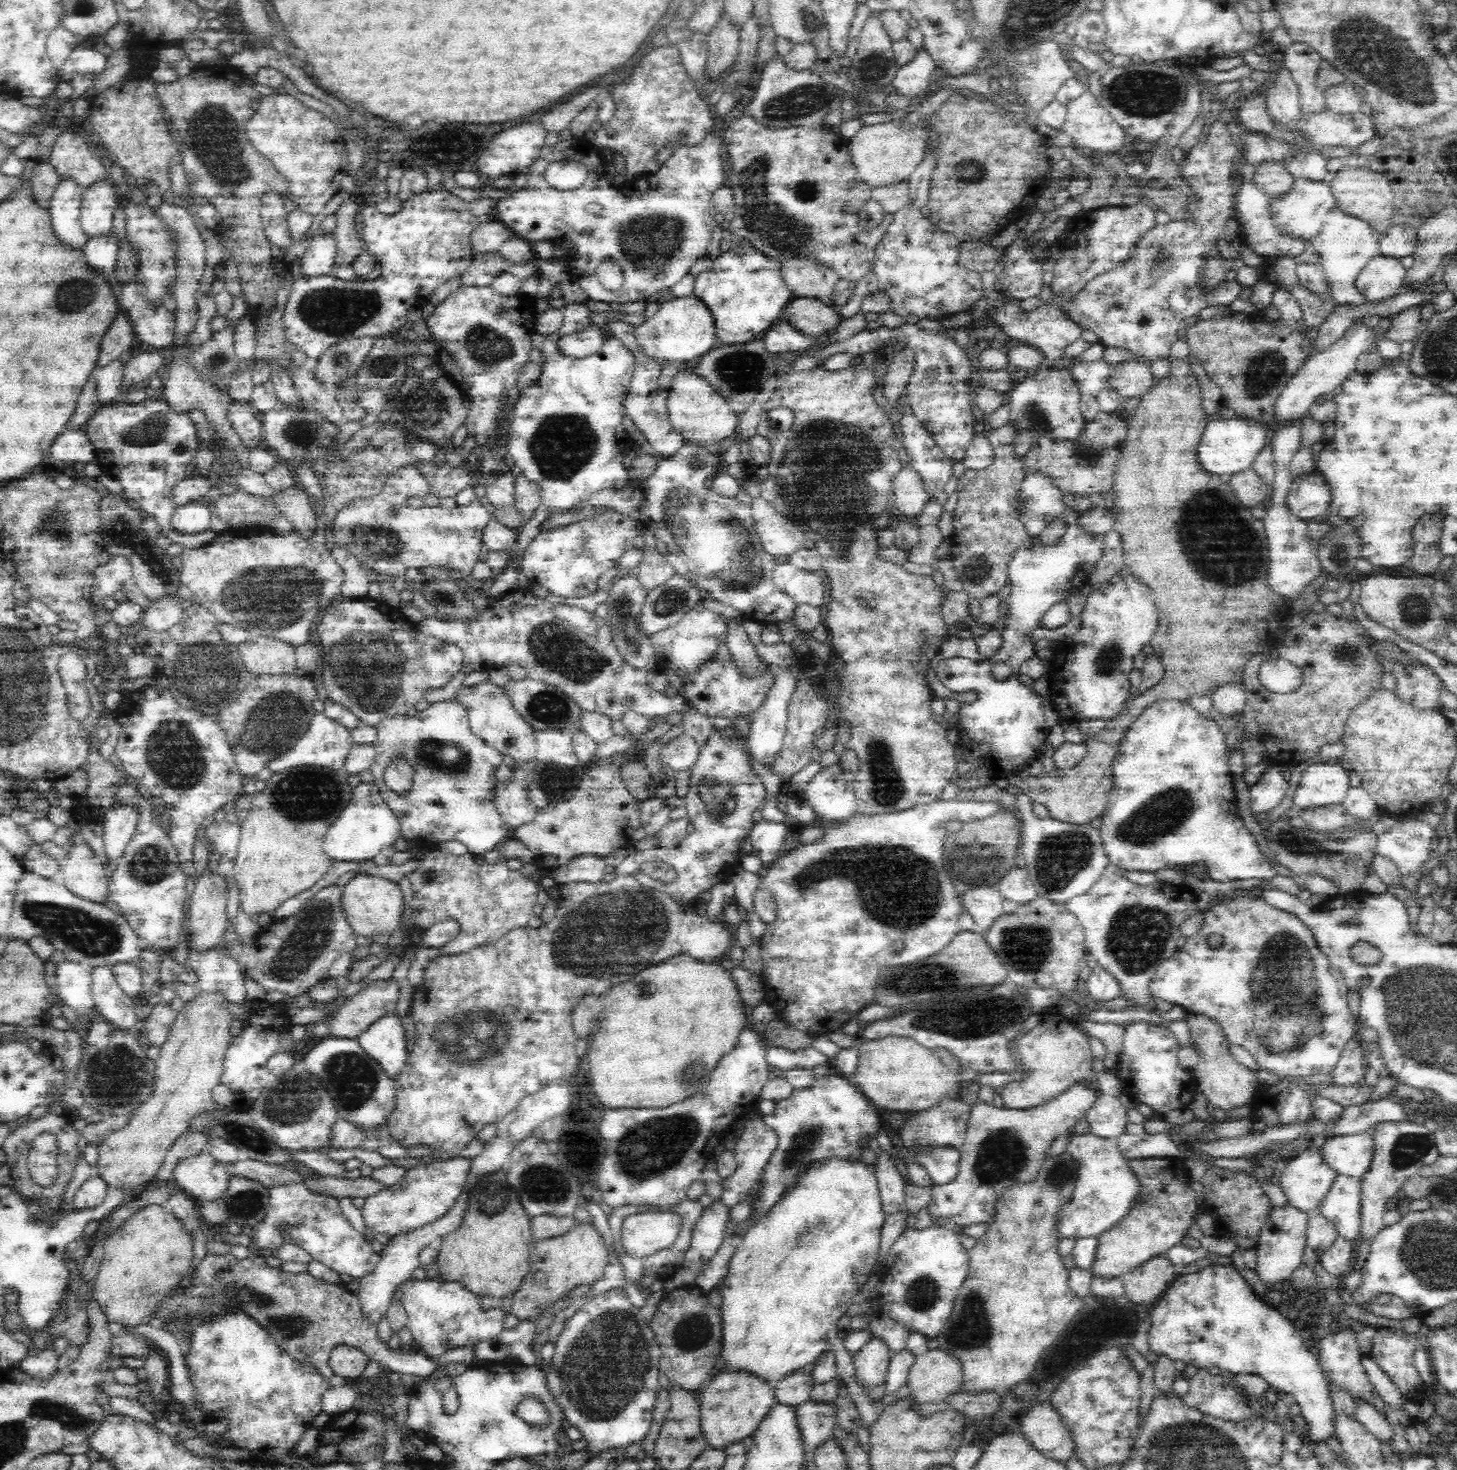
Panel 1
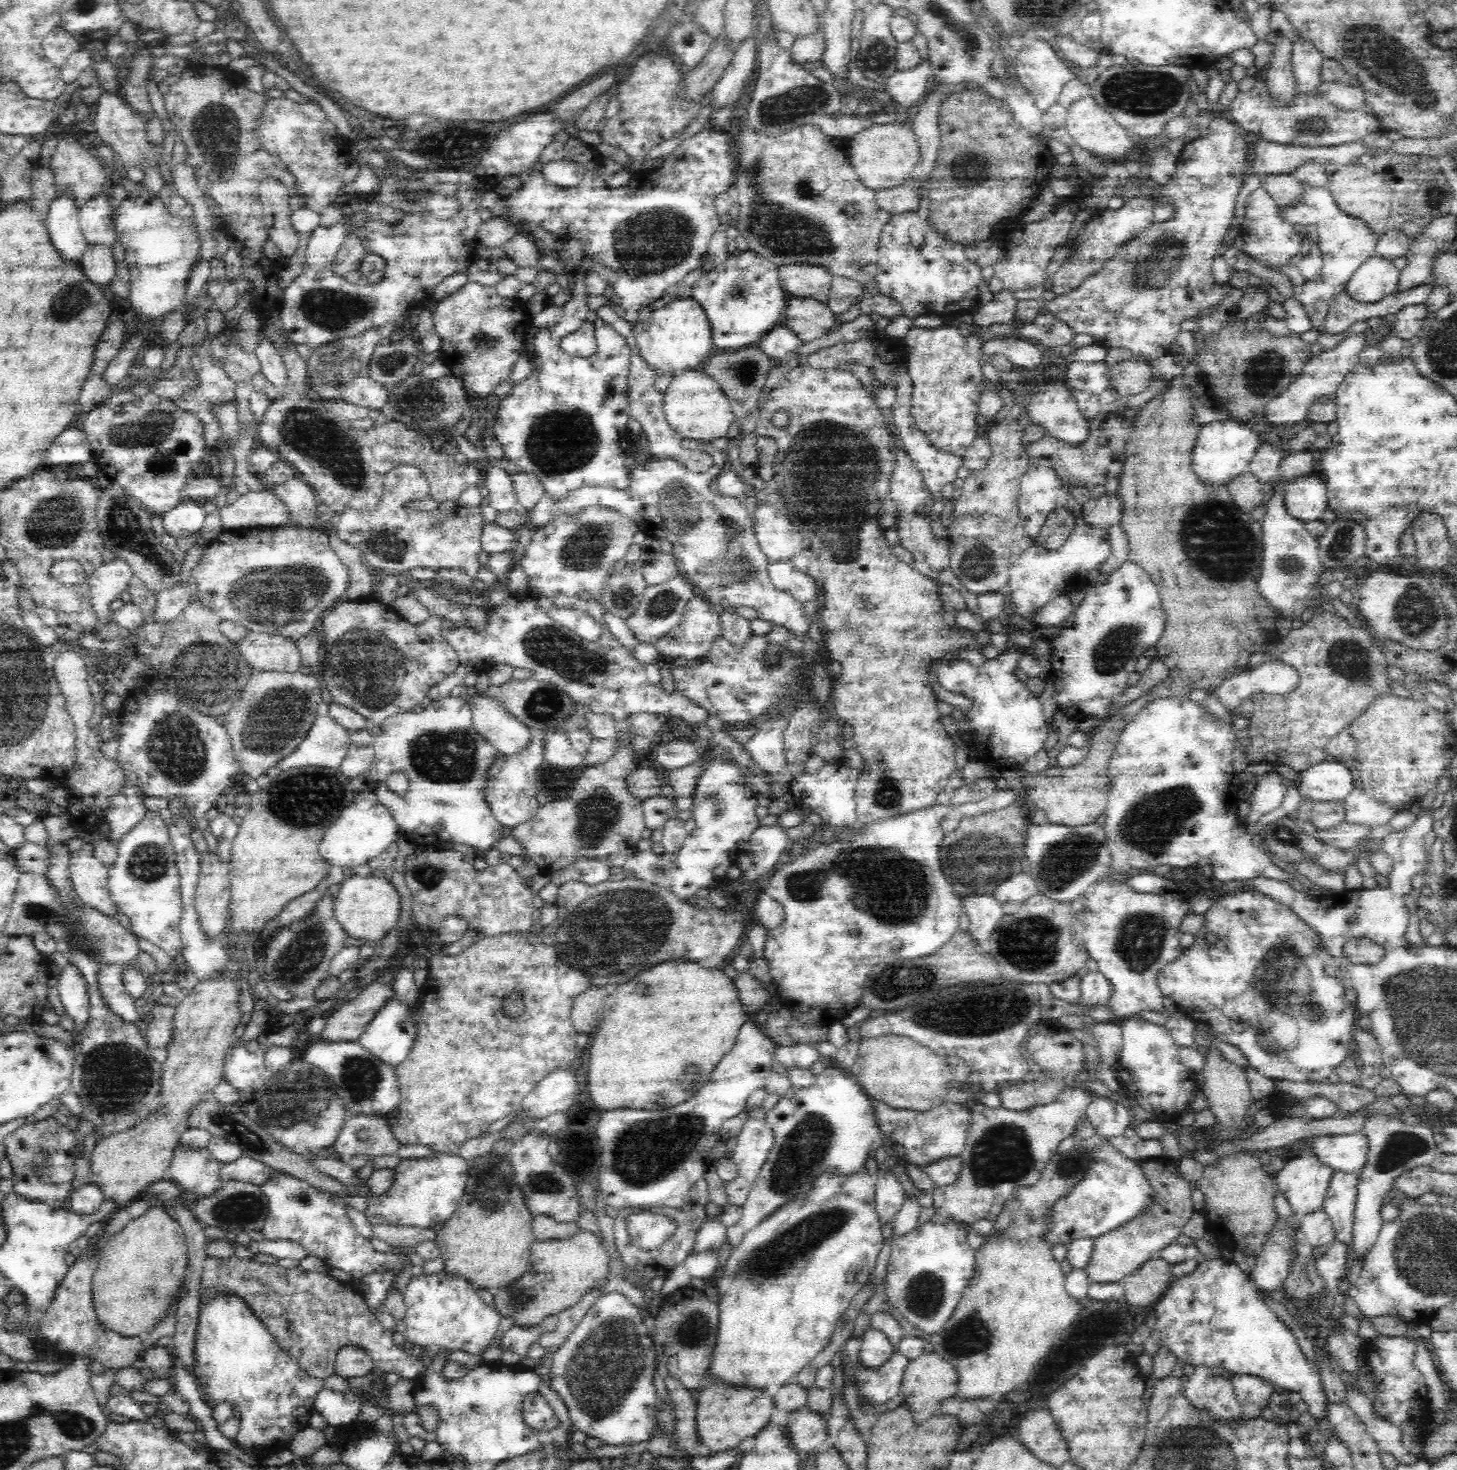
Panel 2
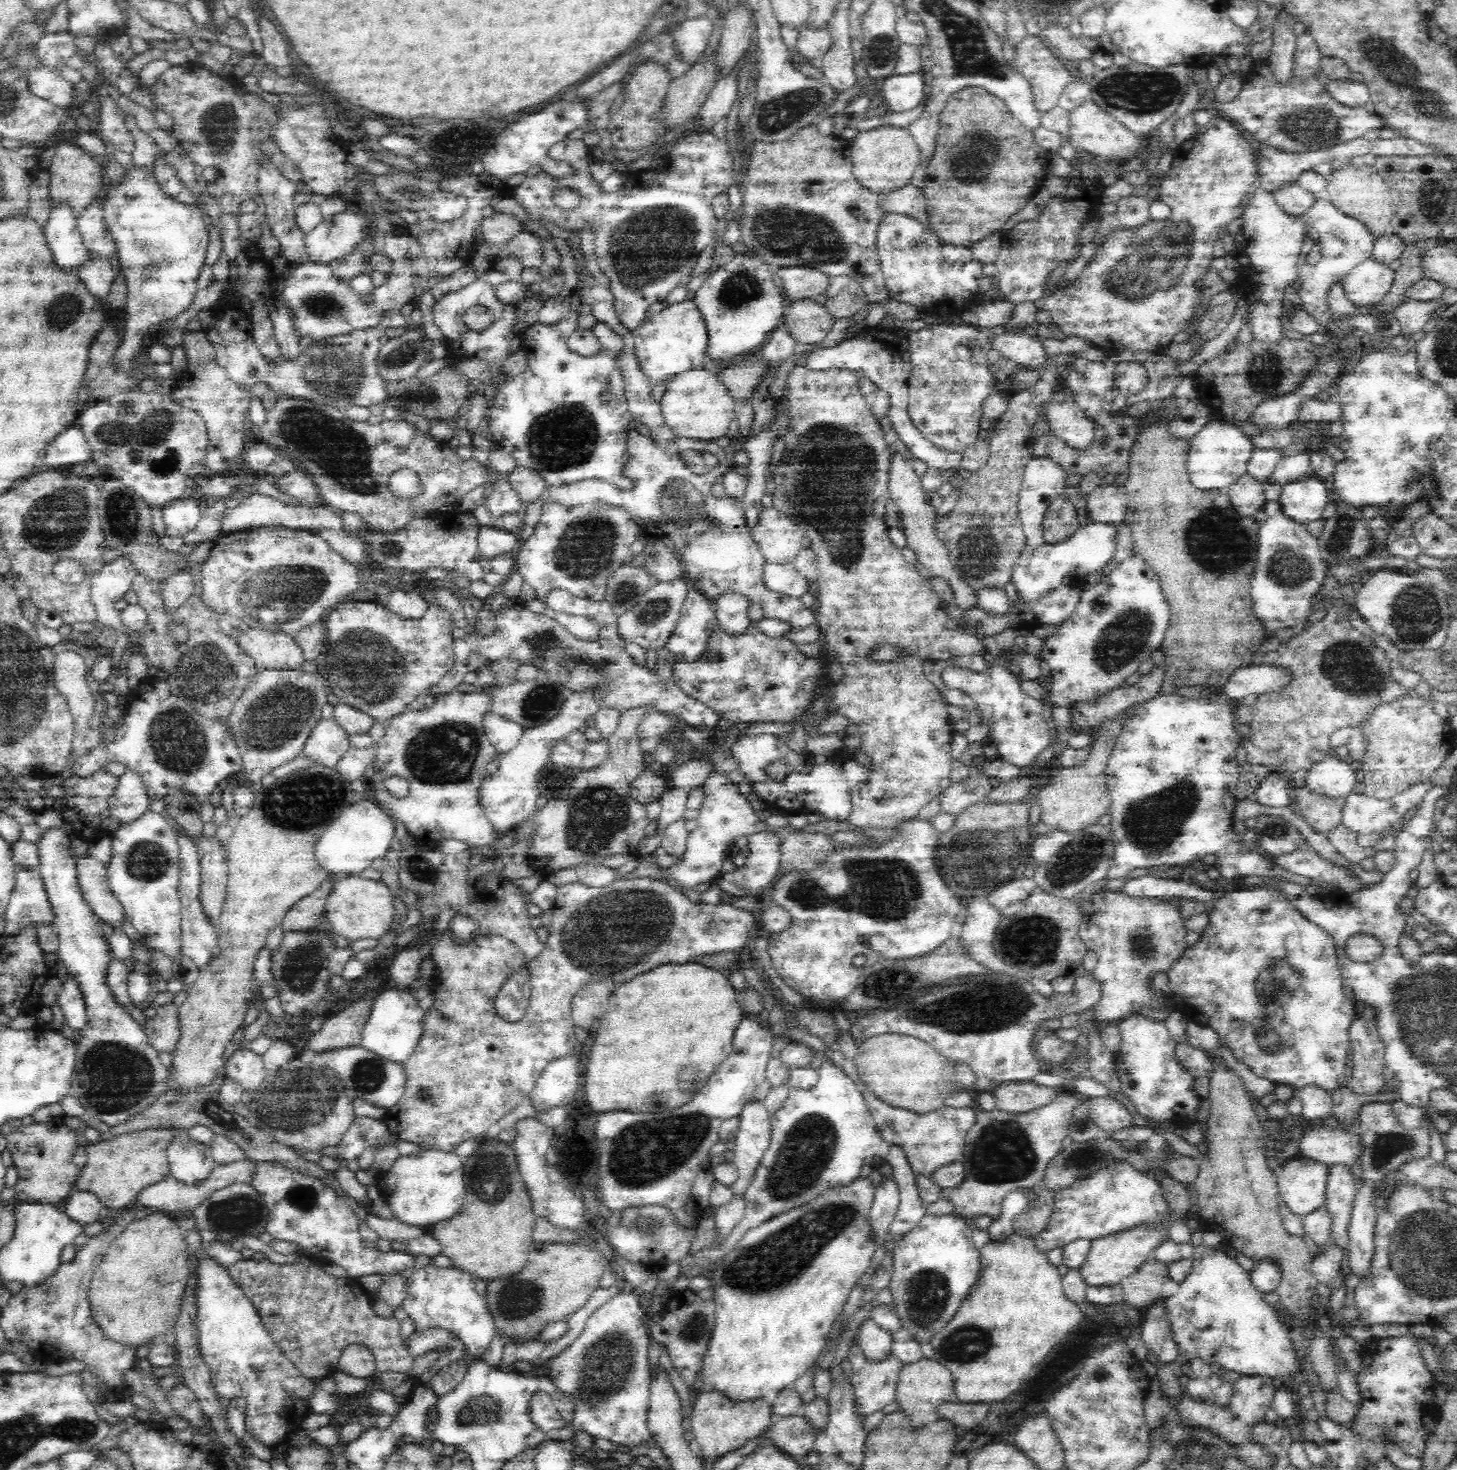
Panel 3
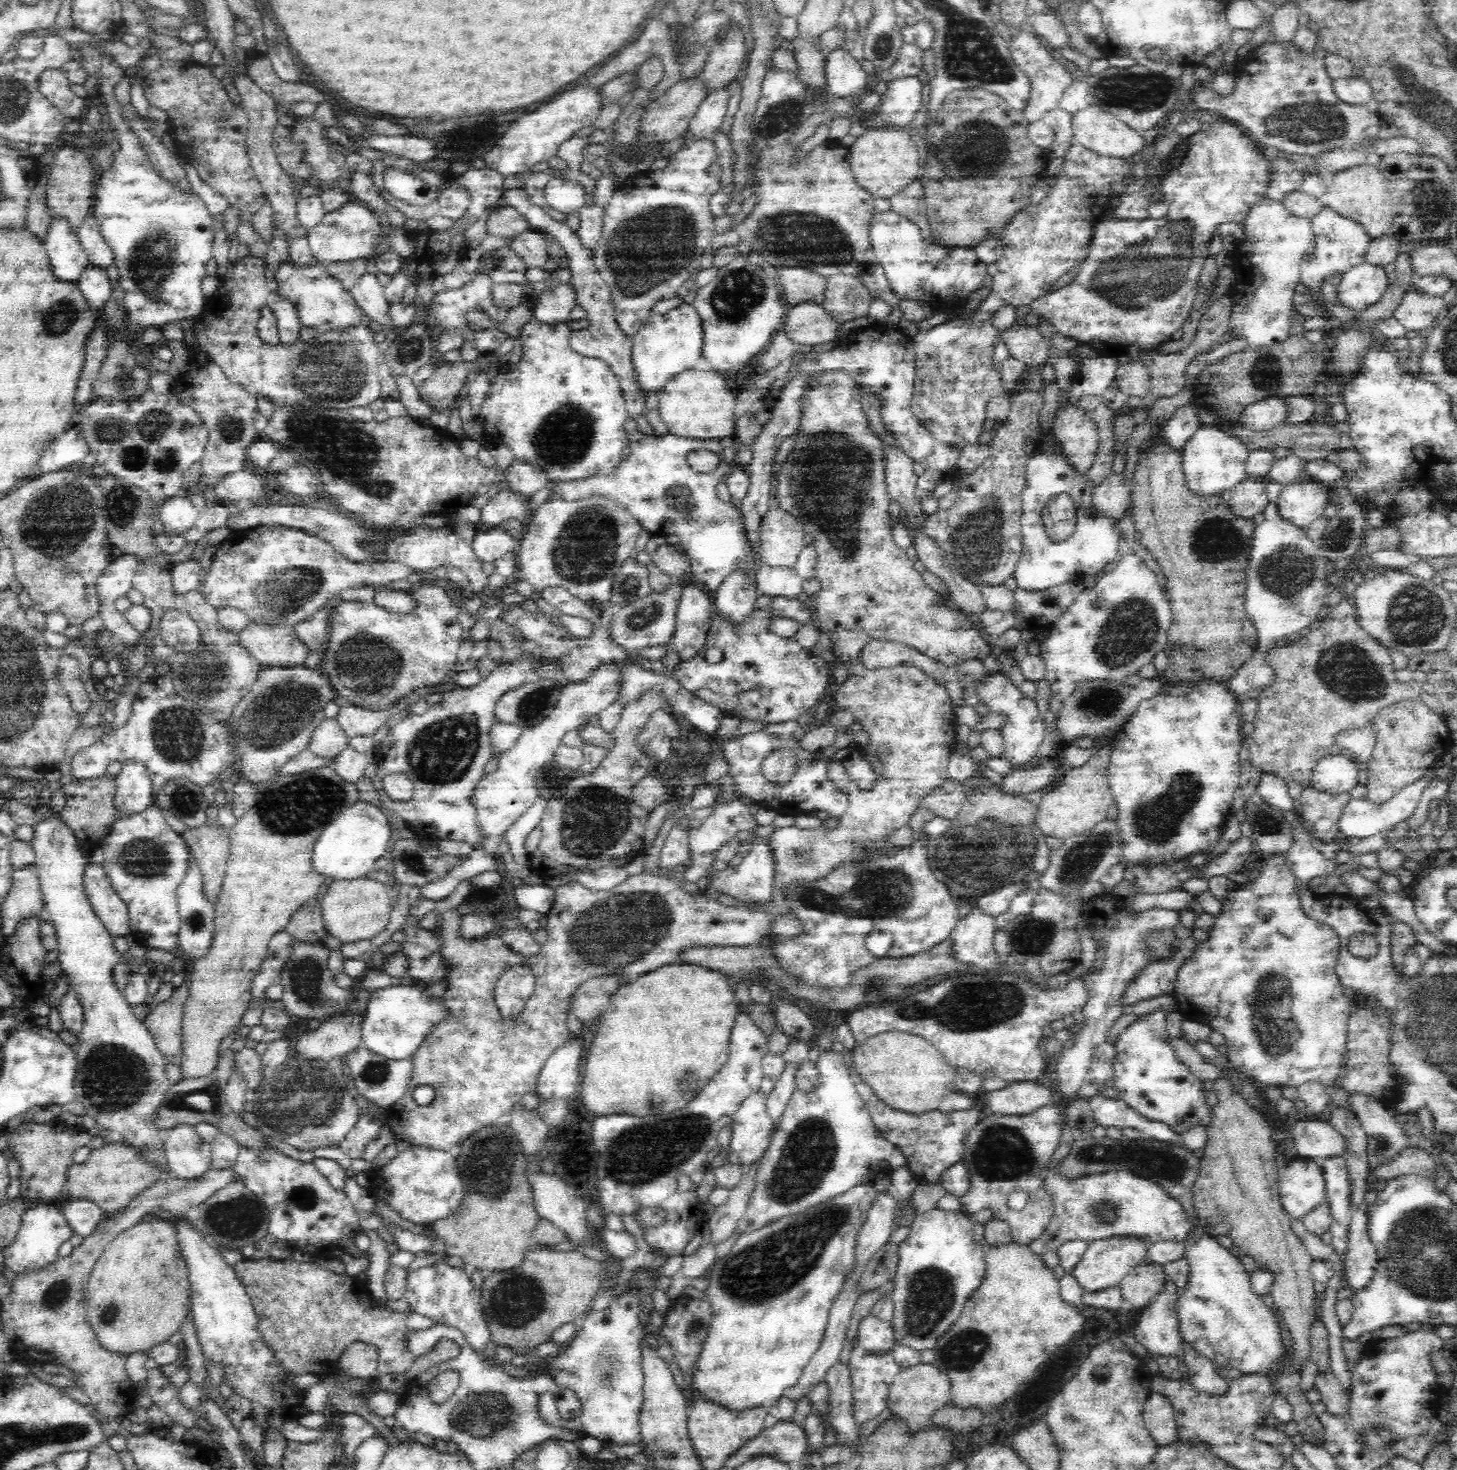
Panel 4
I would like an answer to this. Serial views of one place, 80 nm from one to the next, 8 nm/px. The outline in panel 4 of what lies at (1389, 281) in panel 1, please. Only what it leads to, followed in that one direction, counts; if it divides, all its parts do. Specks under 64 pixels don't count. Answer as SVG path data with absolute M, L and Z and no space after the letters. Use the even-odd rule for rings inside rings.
M1364 262L1342 274L1336 292L1337 302L1342 308L1361 312L1378 302L1387 286L1387 273L1384 269Z

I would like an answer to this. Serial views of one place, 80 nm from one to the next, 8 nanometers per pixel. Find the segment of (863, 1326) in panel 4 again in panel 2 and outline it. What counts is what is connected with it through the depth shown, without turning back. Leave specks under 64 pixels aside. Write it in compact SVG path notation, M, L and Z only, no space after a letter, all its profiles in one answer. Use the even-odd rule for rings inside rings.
M870 1325L868 1330L862 1334L860 1359L868 1367L877 1367L887 1362L895 1353L890 1339L884 1332Z

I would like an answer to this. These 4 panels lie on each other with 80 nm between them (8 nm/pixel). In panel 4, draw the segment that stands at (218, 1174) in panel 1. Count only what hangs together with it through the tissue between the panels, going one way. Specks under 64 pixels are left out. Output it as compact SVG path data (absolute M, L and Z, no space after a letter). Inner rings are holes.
M178 1124L165 1133L165 1151L171 1175L182 1180L194 1180L210 1170L211 1146L199 1136L192 1124Z

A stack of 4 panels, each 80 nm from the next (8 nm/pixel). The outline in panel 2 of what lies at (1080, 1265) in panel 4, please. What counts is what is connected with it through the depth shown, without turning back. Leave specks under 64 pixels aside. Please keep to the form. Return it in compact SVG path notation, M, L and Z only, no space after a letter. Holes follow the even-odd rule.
M1170 1158L1139 1162L1139 1166L1154 1188L1152 1192L1154 1204L1138 1218L1124 1224L1122 1228L1095 1239L1090 1259L1085 1266L1090 1283L1119 1282L1138 1270L1148 1259L1155 1258L1162 1248L1176 1243L1176 1238L1182 1234L1183 1226L1195 1212L1191 1195L1193 1185L1178 1177L1176 1163L1176 1160Z

